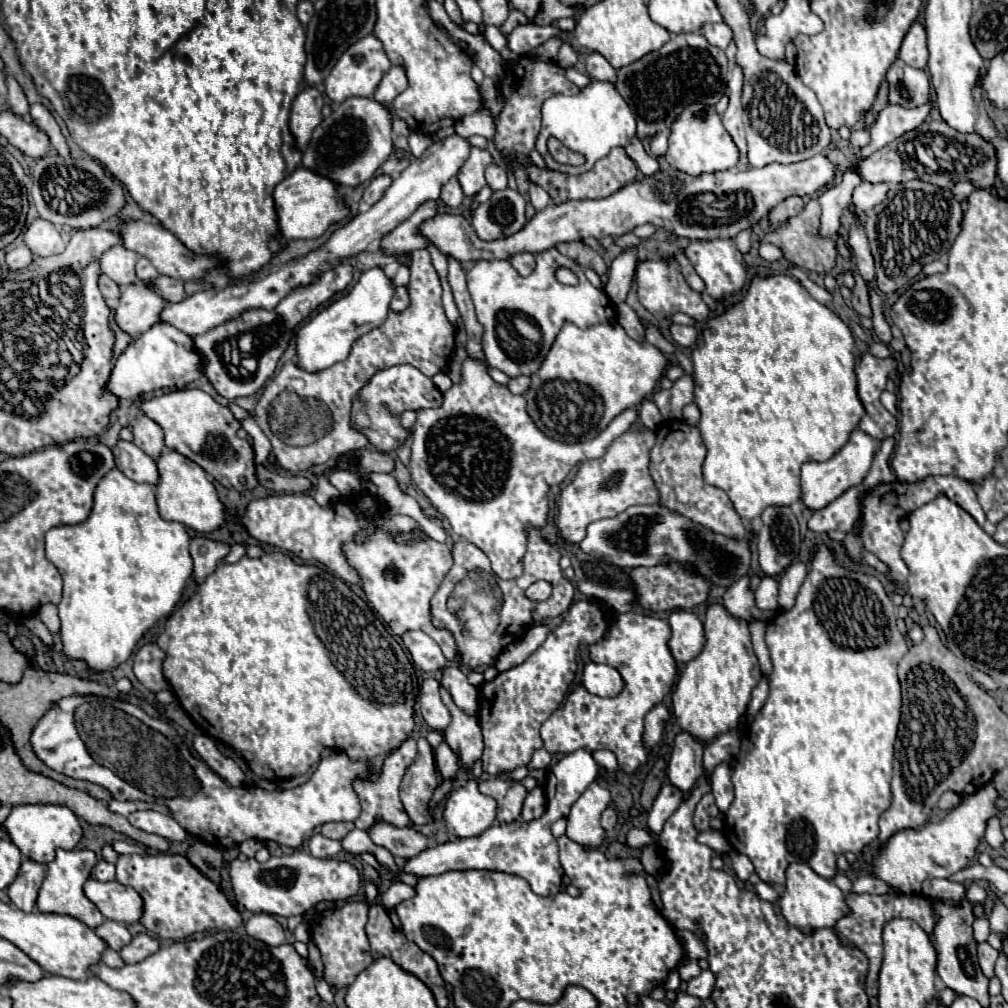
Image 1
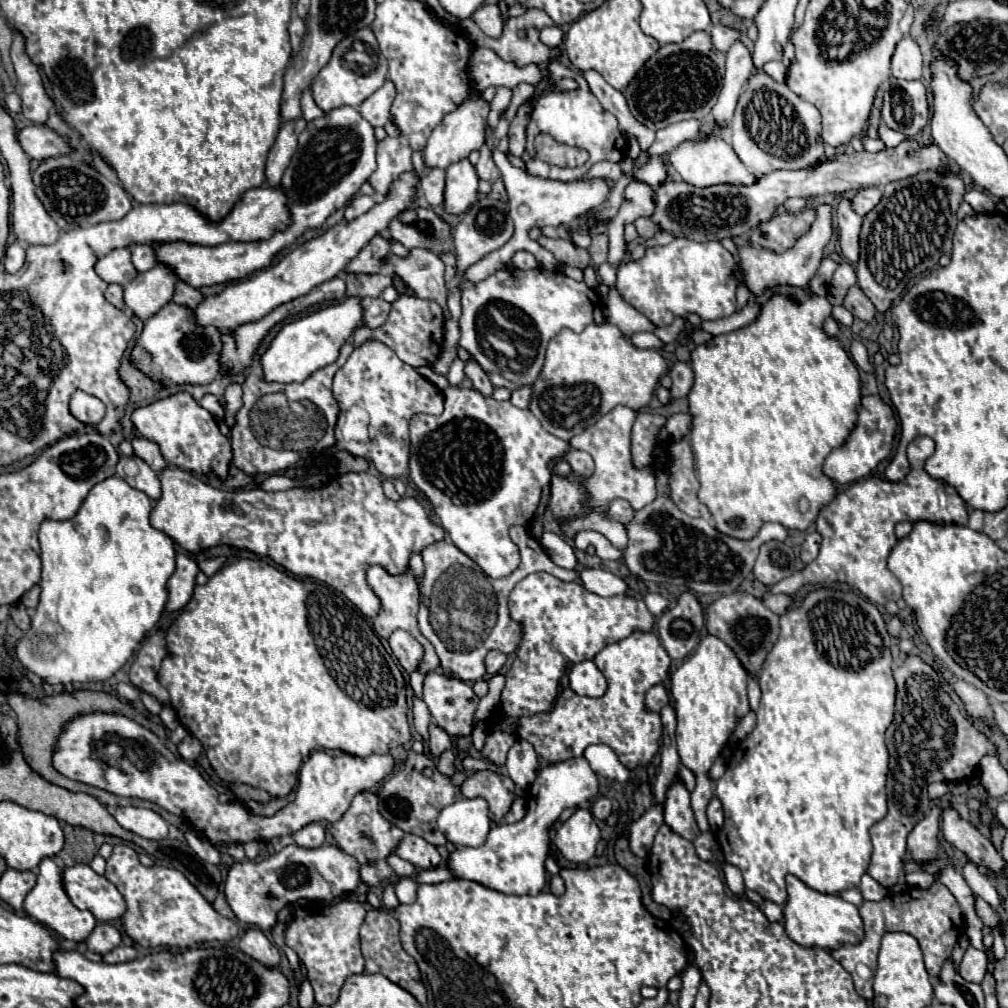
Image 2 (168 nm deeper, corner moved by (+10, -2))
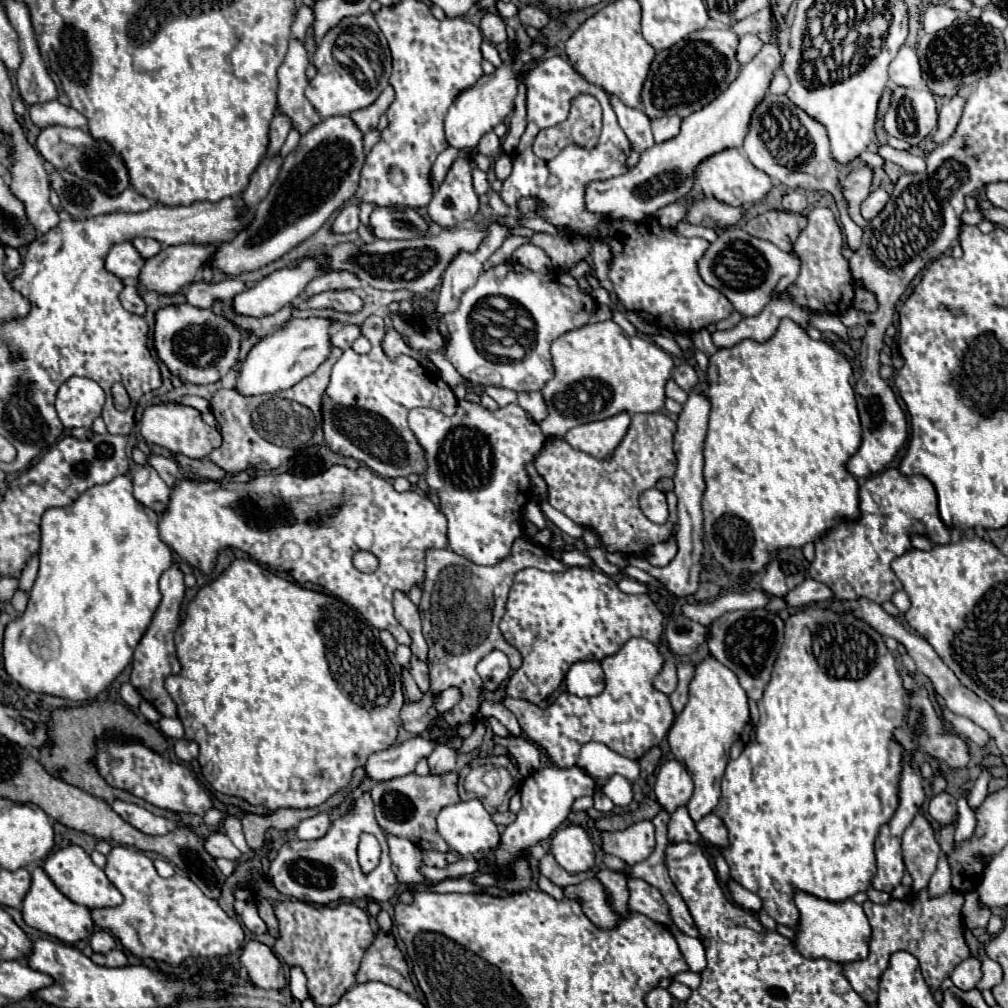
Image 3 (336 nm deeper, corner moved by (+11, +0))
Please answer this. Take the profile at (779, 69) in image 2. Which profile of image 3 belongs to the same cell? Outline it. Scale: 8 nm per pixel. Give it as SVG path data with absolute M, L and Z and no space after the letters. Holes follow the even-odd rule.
M779 69L771 81L771 87L769 87L769 93L773 95L785 95L789 89L789 83L787 83L787 77L783 75L783 71Z

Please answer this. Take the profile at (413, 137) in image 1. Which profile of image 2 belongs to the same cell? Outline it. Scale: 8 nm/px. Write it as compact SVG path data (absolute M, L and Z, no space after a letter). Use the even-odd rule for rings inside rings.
M420 151L412 153L412 165L420 173L420 179L422 179L420 187L422 187L422 193L426 197L426 201L432 207L444 205L444 171L442 169L428 169L422 161Z

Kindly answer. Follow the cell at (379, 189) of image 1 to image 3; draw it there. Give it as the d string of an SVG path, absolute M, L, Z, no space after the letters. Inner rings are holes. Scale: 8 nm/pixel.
M347 205L339 211L331 229L333 233L351 233L351 231L357 231L357 227L359 227L359 207Z

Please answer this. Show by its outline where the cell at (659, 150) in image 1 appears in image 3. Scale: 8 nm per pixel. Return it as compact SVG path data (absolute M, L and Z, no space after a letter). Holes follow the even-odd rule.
M613 95L609 97L611 103L613 103L613 109L617 113L618 123L621 126L621 129L625 131L625 135L629 137L631 145L635 151L643 153L645 149L649 149L653 145L653 137L651 137L651 121L649 117L641 111L641 109L631 109L627 105L623 105L619 99L615 99ZM643 133L649 135L649 143L641 143L637 141Z

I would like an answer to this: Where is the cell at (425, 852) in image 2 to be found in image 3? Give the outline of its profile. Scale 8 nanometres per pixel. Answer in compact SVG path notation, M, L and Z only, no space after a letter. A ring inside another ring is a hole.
M423 851L423 861L425 865L433 865L433 867L447 867L449 863L457 861L457 855L447 851L447 853L439 853L439 851Z

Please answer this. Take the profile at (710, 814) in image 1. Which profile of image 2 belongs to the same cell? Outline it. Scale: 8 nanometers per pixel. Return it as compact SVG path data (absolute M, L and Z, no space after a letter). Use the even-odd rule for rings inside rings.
M706 633L696 647L696 651L672 673L670 677L670 695L676 711L676 743L682 765L696 773L696 789L692 791L692 811L700 827L700 835L694 839L694 849L702 861L714 861L712 849L716 847L714 833L710 831L706 819L706 805L714 797L712 781L708 779L708 769L714 759L720 755L724 743L734 731L738 719L750 711L746 695L748 673L742 667L740 659L720 637Z

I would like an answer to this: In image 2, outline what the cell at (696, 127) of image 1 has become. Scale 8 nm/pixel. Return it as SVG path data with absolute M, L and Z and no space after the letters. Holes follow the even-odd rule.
M706 135L706 137L684 141L668 153L668 161L686 183L696 185L696 187L708 187L708 185L718 185L718 183L750 185L752 181L756 181L756 177L746 171L744 163L736 157L734 149L726 141L722 141L720 135Z

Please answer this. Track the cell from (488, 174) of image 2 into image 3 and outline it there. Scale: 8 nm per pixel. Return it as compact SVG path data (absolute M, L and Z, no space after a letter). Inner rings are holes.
M489 131L489 133L485 133L483 137L481 137L481 141L479 141L479 151L483 153L483 155L487 155L489 159L495 159L499 153L501 153L501 141L499 141L499 137L493 133L493 131Z

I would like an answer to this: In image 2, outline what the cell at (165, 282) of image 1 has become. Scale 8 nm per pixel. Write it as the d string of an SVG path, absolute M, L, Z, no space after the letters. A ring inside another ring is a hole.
M176 281L176 289L174 289L174 297L172 301L176 305L184 305L184 307L190 307L194 309L200 301L202 301L202 293L190 285L186 285L184 281Z

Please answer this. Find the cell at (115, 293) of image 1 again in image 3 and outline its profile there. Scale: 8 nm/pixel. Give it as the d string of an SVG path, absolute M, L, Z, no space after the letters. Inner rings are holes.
M125 279L123 283L125 283L125 289L123 289L123 293L121 293L121 305L123 305L129 313L145 315L147 305L145 305L141 293L137 291L139 281L137 281L137 279Z

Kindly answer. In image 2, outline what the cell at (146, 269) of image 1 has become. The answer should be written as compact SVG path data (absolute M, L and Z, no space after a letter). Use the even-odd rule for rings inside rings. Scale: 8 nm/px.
M136 245L132 249L132 263L138 273L144 273L156 265L156 257L150 245Z

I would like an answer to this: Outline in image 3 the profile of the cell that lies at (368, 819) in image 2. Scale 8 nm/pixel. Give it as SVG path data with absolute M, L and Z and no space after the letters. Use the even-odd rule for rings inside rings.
M387 835L387 843L391 849L393 859L393 871L401 877L401 883L407 887L415 887L419 883L425 883L425 875L419 871L423 867L421 849L415 847L409 839L399 839L395 835Z

